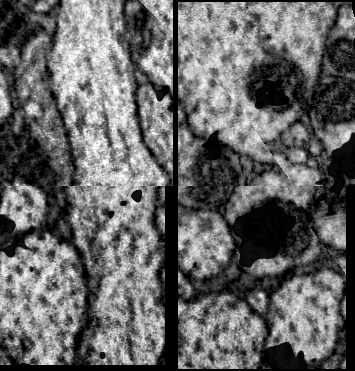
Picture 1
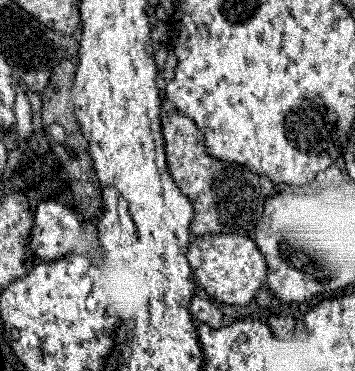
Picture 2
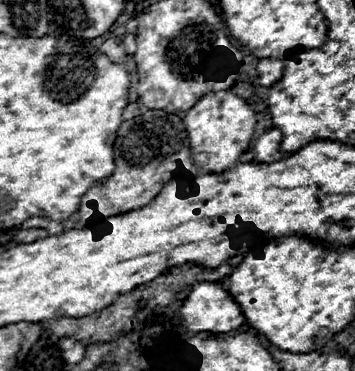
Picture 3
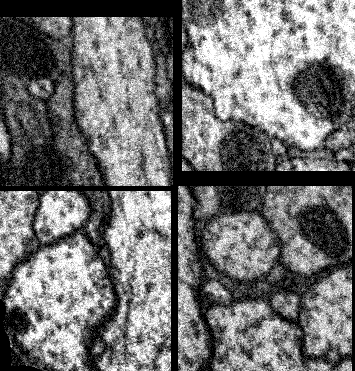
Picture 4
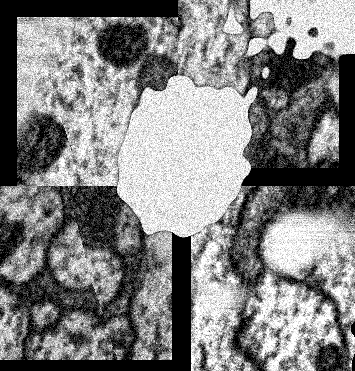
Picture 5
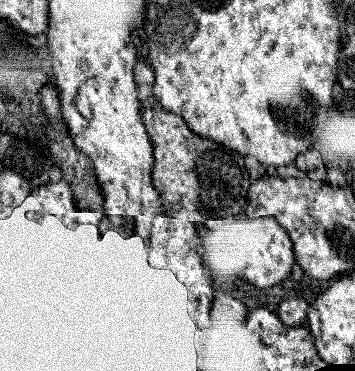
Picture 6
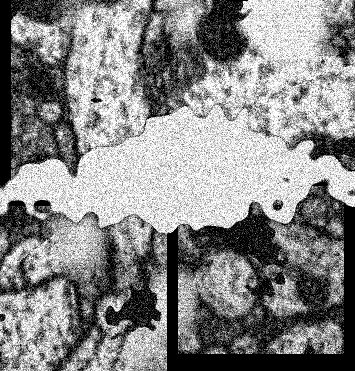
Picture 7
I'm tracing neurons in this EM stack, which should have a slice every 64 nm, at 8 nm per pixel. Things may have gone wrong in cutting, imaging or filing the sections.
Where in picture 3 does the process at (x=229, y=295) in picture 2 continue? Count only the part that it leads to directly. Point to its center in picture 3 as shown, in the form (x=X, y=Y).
(x=218, y=128)

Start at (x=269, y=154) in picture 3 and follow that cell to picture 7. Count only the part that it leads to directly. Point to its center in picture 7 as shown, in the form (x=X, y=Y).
(x=185, y=340)

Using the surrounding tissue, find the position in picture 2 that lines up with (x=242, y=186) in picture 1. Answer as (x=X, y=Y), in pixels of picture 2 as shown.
(x=271, y=211)

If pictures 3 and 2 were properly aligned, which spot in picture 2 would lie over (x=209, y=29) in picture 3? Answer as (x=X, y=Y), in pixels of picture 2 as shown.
(x=331, y=277)

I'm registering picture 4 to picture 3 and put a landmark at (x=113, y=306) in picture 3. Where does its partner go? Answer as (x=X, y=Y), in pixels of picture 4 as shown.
(x=76, y=132)

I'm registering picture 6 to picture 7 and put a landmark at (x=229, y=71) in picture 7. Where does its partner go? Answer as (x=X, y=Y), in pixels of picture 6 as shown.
(x=221, y=24)

